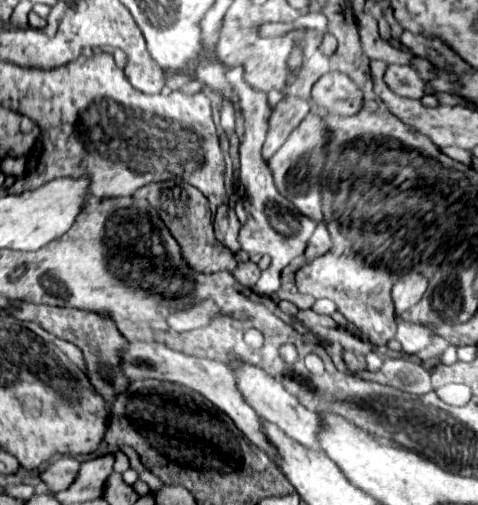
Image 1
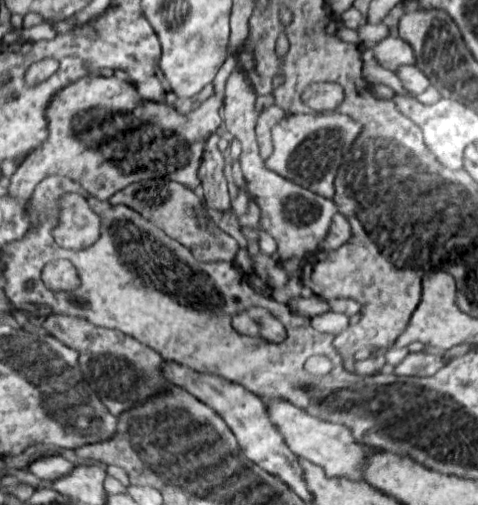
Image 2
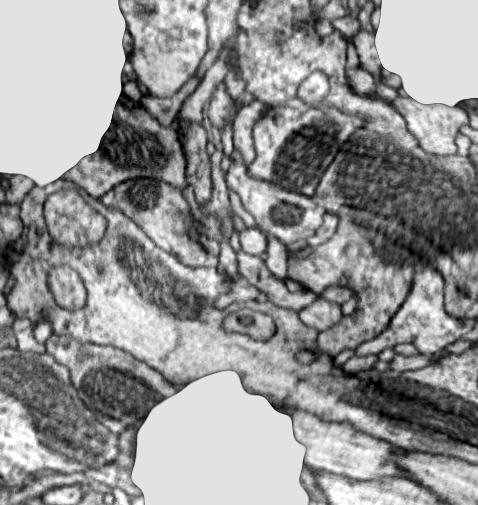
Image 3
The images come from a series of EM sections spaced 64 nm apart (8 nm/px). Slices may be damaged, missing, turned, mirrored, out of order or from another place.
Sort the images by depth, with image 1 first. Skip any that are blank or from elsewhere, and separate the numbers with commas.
1, 2, 3

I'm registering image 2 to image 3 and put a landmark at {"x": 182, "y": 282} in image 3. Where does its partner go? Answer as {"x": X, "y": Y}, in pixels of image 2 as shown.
{"x": 198, "y": 270}

